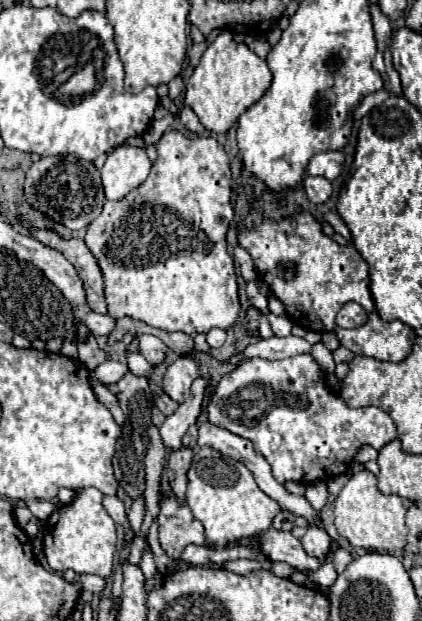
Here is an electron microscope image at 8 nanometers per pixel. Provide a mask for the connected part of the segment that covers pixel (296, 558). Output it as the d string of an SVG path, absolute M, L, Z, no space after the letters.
M266 530L256 536L240 538L234 542L228 542L222 548L232 548L236 544L248 546L248 548L258 548L268 560L272 562L286 562L296 570L318 570L324 562L324 558L312 558L304 552L302 544L298 538L292 536L292 532L280 532L280 530Z

